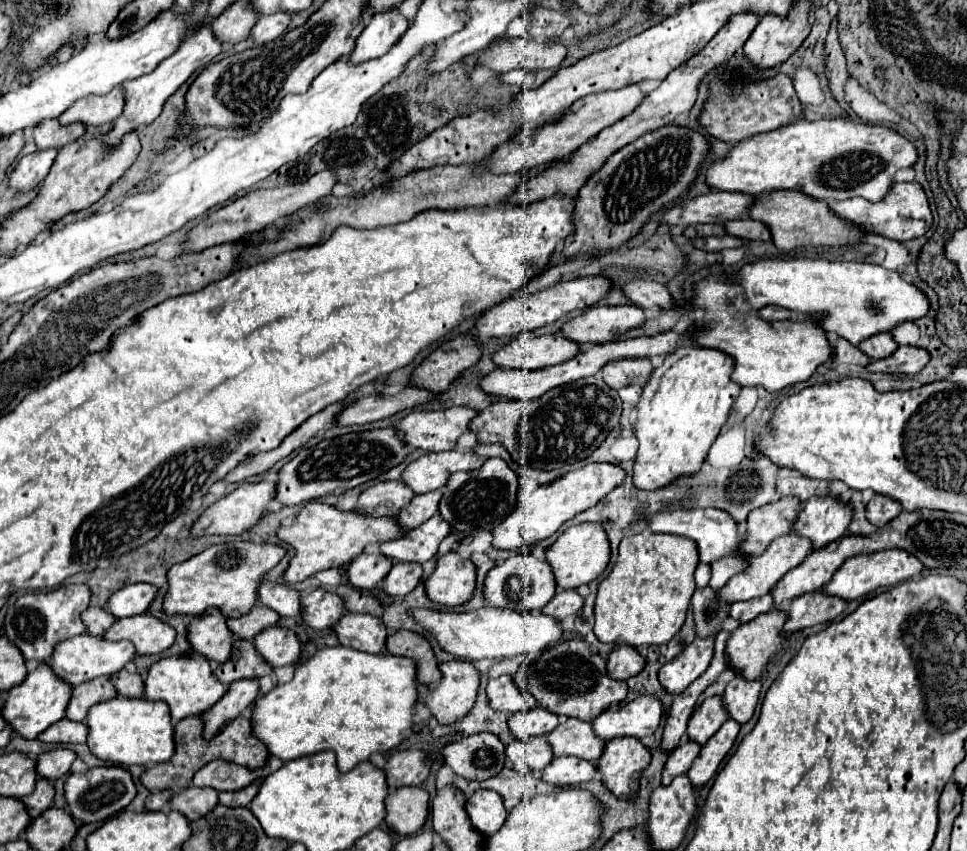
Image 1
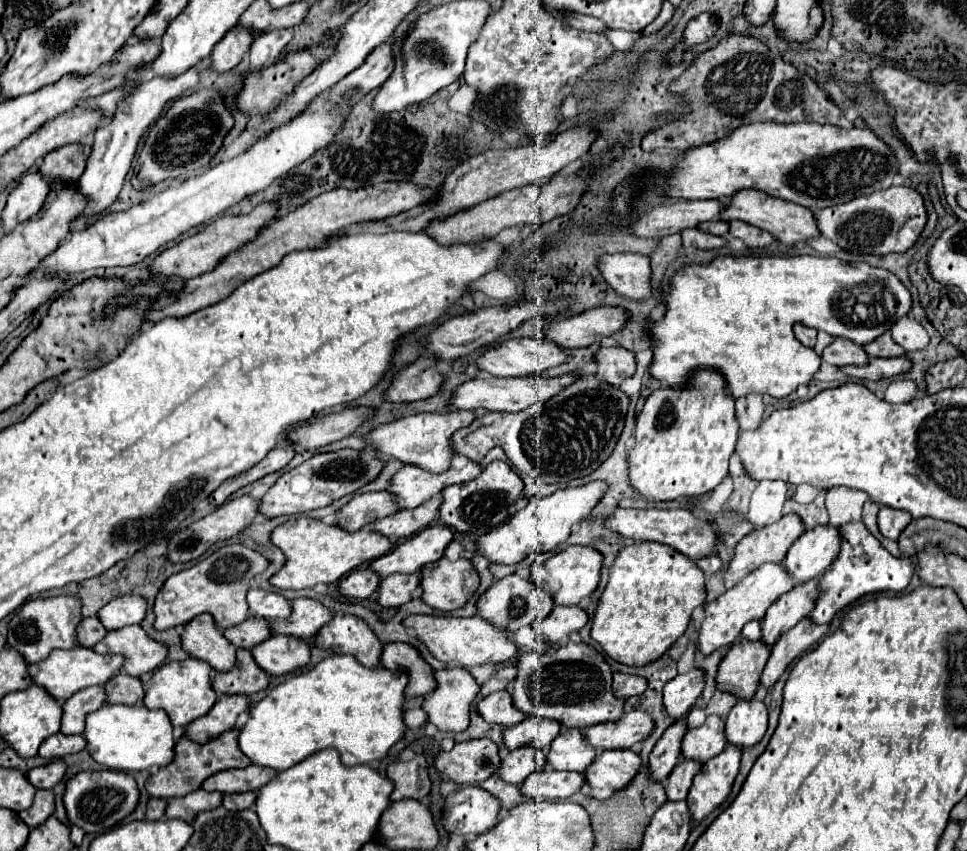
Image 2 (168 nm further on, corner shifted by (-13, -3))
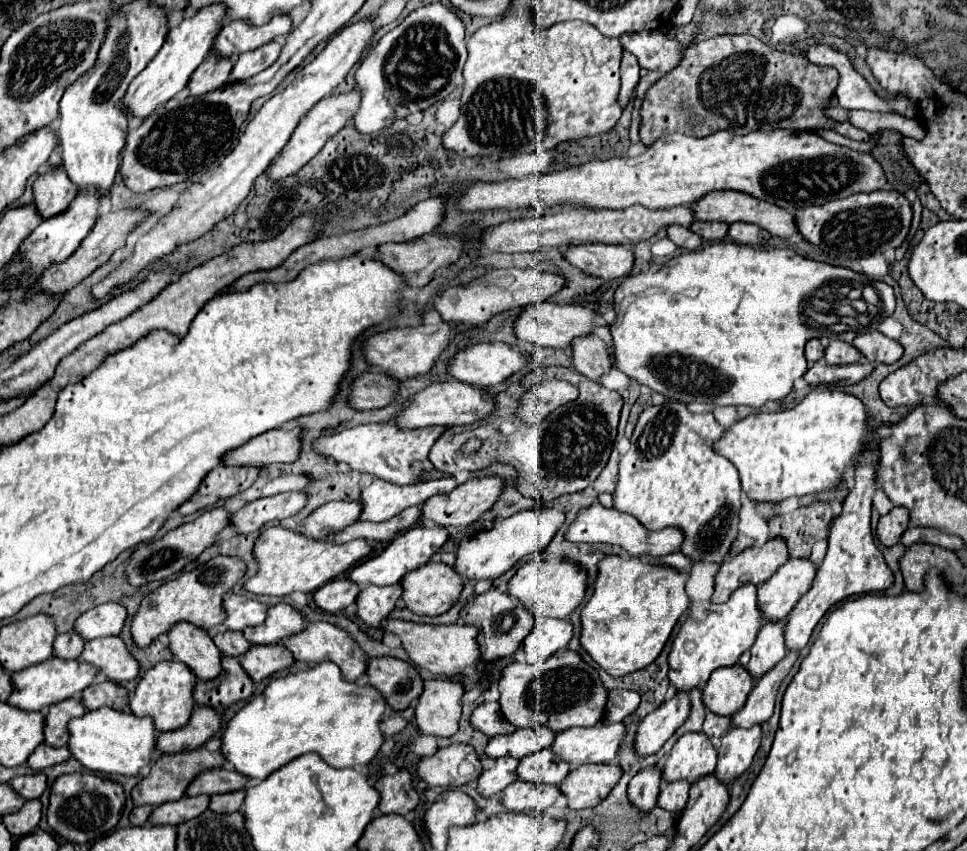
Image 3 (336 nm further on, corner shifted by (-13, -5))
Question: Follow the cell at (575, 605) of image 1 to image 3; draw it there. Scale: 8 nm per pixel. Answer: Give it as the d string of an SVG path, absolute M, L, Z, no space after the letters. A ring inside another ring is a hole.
M547 618L537 622L523 640L527 664L541 664L553 652L565 648L573 638L573 624L563 618Z

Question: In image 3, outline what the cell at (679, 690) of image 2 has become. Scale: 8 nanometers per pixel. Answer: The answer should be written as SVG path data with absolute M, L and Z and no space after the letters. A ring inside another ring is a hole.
M673 696L669 702L663 702L655 712L643 718L637 730L635 750L639 754L657 752L671 738L671 734L687 720L689 712L691 712L689 696Z

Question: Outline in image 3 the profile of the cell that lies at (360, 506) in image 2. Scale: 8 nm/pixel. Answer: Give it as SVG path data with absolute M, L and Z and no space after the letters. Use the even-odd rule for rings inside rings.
M329 502L319 506L307 520L303 534L315 540L329 540L335 532L355 524L359 520L359 512L363 512L363 504L359 502Z

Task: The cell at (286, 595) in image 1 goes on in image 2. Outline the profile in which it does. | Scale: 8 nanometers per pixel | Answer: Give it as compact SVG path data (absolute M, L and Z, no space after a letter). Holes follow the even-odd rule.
M251 588L247 592L247 606L251 616L267 618L267 620L283 620L291 614L291 604L281 594L265 592L261 588Z

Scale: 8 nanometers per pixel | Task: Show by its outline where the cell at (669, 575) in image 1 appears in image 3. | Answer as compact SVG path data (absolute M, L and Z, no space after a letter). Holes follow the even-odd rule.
M617 554L605 556L599 562L599 576L595 580L595 594L587 602L587 606L581 610L581 646L591 654L591 658L607 670L611 676L625 676L639 668L645 668L651 664L663 650L665 642L669 640L673 626L681 618L681 614L689 608L691 600L685 594L685 582L687 574L679 572L671 566L663 564L651 564L639 558L621 558Z

